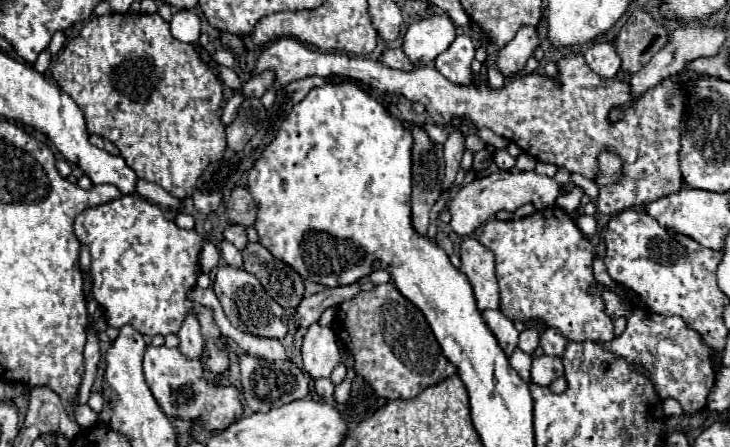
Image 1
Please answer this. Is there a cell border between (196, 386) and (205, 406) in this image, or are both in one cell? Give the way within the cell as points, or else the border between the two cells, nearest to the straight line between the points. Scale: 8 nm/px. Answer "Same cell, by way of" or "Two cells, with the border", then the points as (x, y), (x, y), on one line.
Same cell, by way of (207, 393)

